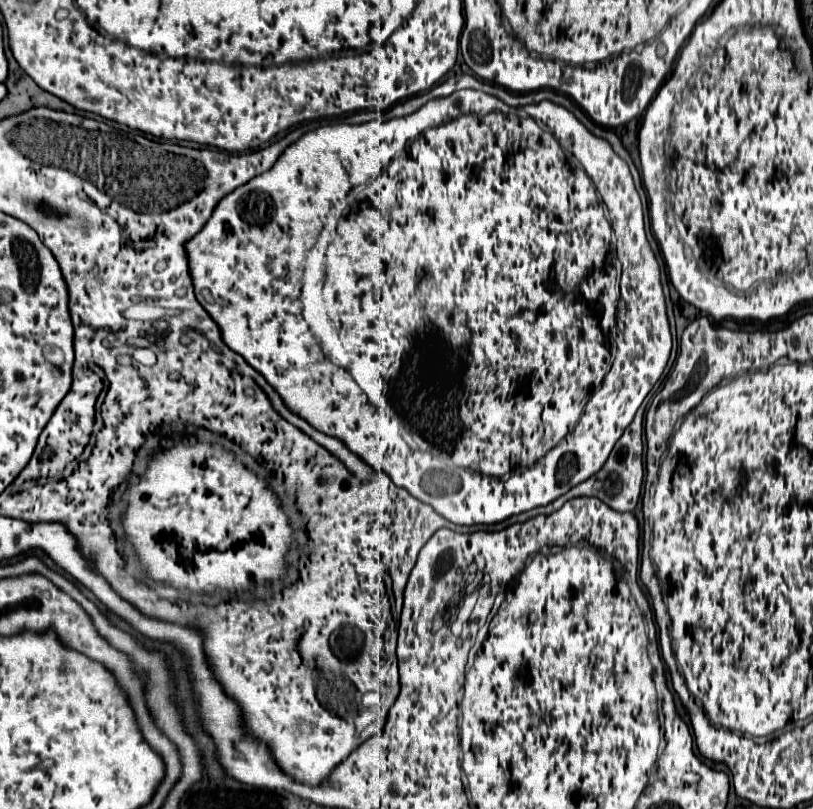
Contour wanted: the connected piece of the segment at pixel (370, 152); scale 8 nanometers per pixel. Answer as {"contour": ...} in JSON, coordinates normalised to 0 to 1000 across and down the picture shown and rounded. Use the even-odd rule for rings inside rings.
{"contour":[[[565,111],[565,114],[560,114],[560,116],[555,116],[555,119],[547,119],[547,121],[535,121],[535,124],[530,124],[530,126],[525,126],[525,129],[523,129],[523,131],[518,131],[518,133],[515,133],[515,136],[513,136],[513,138],[510,138],[510,141],[506,141],[506,143],[496,143],[496,146],[483,146],[483,148],[476,148],[476,151],[464,151],[464,148],[459,148],[459,151],[449,151],[449,153],[439,153],[439,156],[432,156],[432,153],[410,153],[410,156],[395,156],[395,158],[387,158],[387,161],[383,161],[383,163],[378,163],[378,166],[373,166],[373,168],[370,168],[370,171],[368,171],[368,173],[365,173],[365,176],[360,176],[360,178],[358,178],[358,180],[353,180],[353,183],[351,183],[351,185],[348,185],[348,193],[343,193],[343,195],[341,195],[341,200],[338,200],[338,203],[336,203],[336,208],[333,208],[333,210],[328,210],[328,213],[323,213],[323,215],[319,215],[319,218],[314,218],[314,220],[309,220],[309,222],[306,222],[306,225],[304,225],[304,227],[299,227],[299,230],[294,230],[294,232],[292,232],[292,235],[287,235],[287,237],[282,237],[282,240],[279,240],[279,242],[277,242],[277,245],[274,245],[274,247],[272,247],[272,250],[269,250],[269,252],[267,252],[267,255],[264,255],[264,260],[262,260],[262,265],[260,265],[260,269],[257,269],[257,272],[255,272],[255,277],[252,277],[252,279],[250,279],[250,284],[247,284],[247,287],[242,287],[242,289],[240,289],[240,294],[235,294],[235,297],[230,297],[230,299],[228,299],[228,311],[230,311],[230,329],[232,329],[232,341],[235,341],[235,346],[237,346],[237,354],[240,354],[240,368],[242,368],[242,373],[245,373],[245,376],[247,376],[247,378],[250,378],[250,381],[252,381],[252,383],[255,383],[255,386],[257,386],[257,391],[260,391],[260,393],[262,393],[262,396],[264,396],[264,400],[267,400],[267,403],[269,403],[269,410],[272,410],[272,420],[274,420],[274,423],[277,423],[277,425],[279,425],[279,428],[282,428],[282,430],[284,430],[284,433],[287,433],[287,435],[292,435],[292,438],[294,438],[294,440],[299,440],[299,443],[301,443],[301,447],[304,447],[304,450],[306,450],[306,452],[309,452],[309,455],[314,455],[314,457],[316,457],[316,460],[319,460],[319,462],[321,462],[321,465],[323,465],[323,467],[326,467],[326,470],[328,470],[328,472],[331,472],[331,475],[333,475],[333,477],[338,477],[338,485],[341,485],[341,487],[343,487],[343,489],[346,489],[346,492],[348,492],[348,497],[351,497],[351,502],[353,502],[353,504],[355,504],[355,507],[360,507],[360,509],[363,509],[363,512],[368,512],[368,514],[370,514],[370,517],[373,517],[373,519],[378,519],[378,522],[380,522],[380,524],[383,524],[383,527],[387,527],[387,529],[390,529],[390,532],[395,532],[395,534],[397,534],[397,536],[405,536],[405,539],[412,539],[412,541],[417,541],[417,544],[422,544],[422,549],[424,549],[424,551],[427,551],[427,554],[429,554],[429,556],[432,556],[432,559],[434,559],[434,561],[439,561],[439,564],[442,564],[442,566],[444,566],[444,569],[446,569],[446,571],[451,571],[451,574],[454,574],[454,576],[459,576],[459,578],[461,578],[461,581],[466,581],[466,583],[471,583],[471,586],[476,586],[476,588],[478,588],[478,591],[481,591],[481,593],[483,593],[483,598],[488,598],[488,601],[493,601],[493,603],[498,603],[498,606],[501,606],[501,608],[503,608],[503,611],[508,611],[508,613],[510,613],[510,616],[513,616],[513,618],[518,618],[518,621],[523,621],[523,623],[528,623],[528,625],[533,625],[533,630],[535,630],[535,633],[538,633],[538,635],[542,635],[542,638],[545,638],[545,640],[547,640],[547,643],[552,643],[552,645],[557,645],[557,648],[565,648],[565,650],[582,650],[582,648],[611,648],[611,645],[619,645],[619,643],[621,643],[621,640],[626,640],[626,638],[633,638],[633,635],[638,635],[638,633],[648,633],[648,630],[656,630],[656,628],[661,628],[661,625],[673,625],[673,623],[675,623],[675,621],[680,621],[680,618],[685,618],[685,616],[688,616],[688,613],[692,613],[692,611],[695,611],[695,608],[700,608],[700,606],[702,606],[702,603],[705,603],[705,601],[710,601],[710,598],[712,598],[712,596],[717,596],[717,593],[722,593],[722,591],[724,591],[724,588],[729,588],[729,586],[732,586],[732,583],[737,583],[737,581],[739,581],[739,576],[742,576],[742,574],[744,574],[744,569],[747,569],[747,564],[749,564],[749,561],[752,561],[752,556],[754,556],[754,551],[756,551],[756,546],[759,546],[759,544],[761,544],[761,541],[764,541],[764,536],[766,536],[766,532],[769,532],[769,529],[771,529],[771,527],[774,527],[774,524],[776,524],[776,519],[779,519],[779,514],[781,514],[781,509],[784,509],[784,504],[786,504],[786,502],[788,502],[788,497],[791,497],[791,494],[793,494],[793,489],[796,489],[796,487],[798,487],[798,485],[801,485],[801,480],[803,480],[803,477],[806,477],[806,472],[808,472],[808,470],[811,470],[811,465],[813,465],[813,462],[815,462],[815,455],[818,455],[818,450],[820,450],[820,445],[823,445],[823,435],[825,435],[825,410],[823,410],[823,398],[820,398],[820,388],[818,388],[818,368],[815,368],[815,358],[813,358],[813,346],[811,346],[811,326],[808,326],[808,321],[806,321],[806,316],[803,316],[803,309],[801,309],[801,304],[798,304],[798,299],[796,299],[796,292],[793,292],[793,279],[791,279],[791,255],[788,255],[788,245],[786,245],[786,240],[784,240],[784,235],[781,235],[781,227],[779,227],[779,220],[776,220],[776,213],[774,213],[774,205],[771,205],[771,203],[769,203],[769,198],[764,198],[764,195],[761,195],[761,193],[759,193],[759,190],[756,190],[756,188],[754,188],[754,183],[752,183],[752,180],[749,180],[749,176],[747,176],[747,173],[742,173],[742,171],[734,171],[734,168],[729,168],[729,166],[727,166],[727,163],[724,163],[724,161],[722,161],[722,158],[720,158],[720,156],[717,156],[717,153],[715,153],[715,151],[712,151],[712,148],[710,148],[710,146],[707,146],[707,143],[705,143],[705,141],[702,141],[702,138],[700,138],[700,136],[695,136],[695,133],[692,133],[692,131],[685,131],[685,129],[680,129],[680,126],[675,126],[675,124],[668,124],[668,126],[663,126],[663,129],[653,129],[653,131],[643,131],[643,133],[641,133],[641,136],[643,136],[643,138],[646,138],[646,141],[648,141],[648,143],[653,143],[653,146],[643,146],[643,141],[633,141],[633,133],[626,133],[626,131],[621,131],[621,129],[619,129],[619,131],[614,131],[614,136],[604,136],[604,133],[597,133],[597,138],[604,138],[604,141],[592,141],[592,138],[594,138],[594,133],[592,133],[592,129],[594,129],[594,124],[597,124],[597,126],[599,126],[599,124],[604,124],[604,119],[599,119],[599,115],[595,115],[595,114],[593,114],[593,112],[587,112],[587,111]],[[454,215],[462,215],[462,219],[464,219],[464,220],[461,220],[461,222],[459,222],[459,225],[456,225],[456,227],[454,227]],[[415,247],[424,247],[424,250],[422,250],[422,260],[419,260],[419,269],[415,269],[415,277],[412,277],[412,287],[410,287],[410,292],[408,292],[408,271],[400,271],[400,267],[402,267],[402,262],[405,262],[405,260],[407,260],[407,255],[410,255],[410,252],[412,252],[412,250],[415,250]],[[378,311],[400,311],[400,314],[412,314],[412,334],[410,334],[410,329],[407,329],[407,341],[402,341],[402,344],[400,344],[400,351],[397,351],[397,368],[400,368],[400,381],[402,381],[402,391],[405,391],[405,393],[407,393],[407,398],[410,398],[410,403],[412,403],[412,418],[417,418],[417,433],[422,433],[422,443],[417,443],[417,452],[422,452],[422,455],[424,455],[424,457],[432,457],[432,462],[437,462],[437,472],[442,472],[442,477],[456,477],[456,497],[461,497],[461,482],[466,482],[466,477],[493,477],[493,482],[496,482],[496,485],[493,485],[493,482],[491,482],[491,502],[510,502],[510,522],[496,522],[496,519],[493,519],[493,512],[488,512],[488,509],[486,509],[486,507],[483,507],[483,504],[471,504],[471,507],[461,507],[461,504],[459,504],[459,502],[456,502],[456,497],[451,497],[451,492],[449,492],[449,487],[446,487],[446,485],[444,485],[444,482],[442,482],[442,477],[437,477],[437,472],[432,472],[432,465],[427,465],[427,462],[424,462],[424,457],[422,457],[422,455],[417,455],[417,452],[412,452],[412,450],[407,450],[407,445],[405,445],[405,443],[402,443],[402,440],[400,440],[400,438],[397,438],[397,435],[395,435],[395,428],[392,428],[392,423],[390,423],[390,420],[387,420],[387,418],[385,418],[385,413],[383,413],[383,408],[380,408],[380,403],[378,403],[378,398],[375,398],[375,396],[373,396],[373,391],[370,391],[370,371],[368,371],[368,363],[370,363],[370,344],[373,344],[373,329],[375,329],[375,326],[373,326],[373,324],[375,324],[375,314],[378,314]]]}

